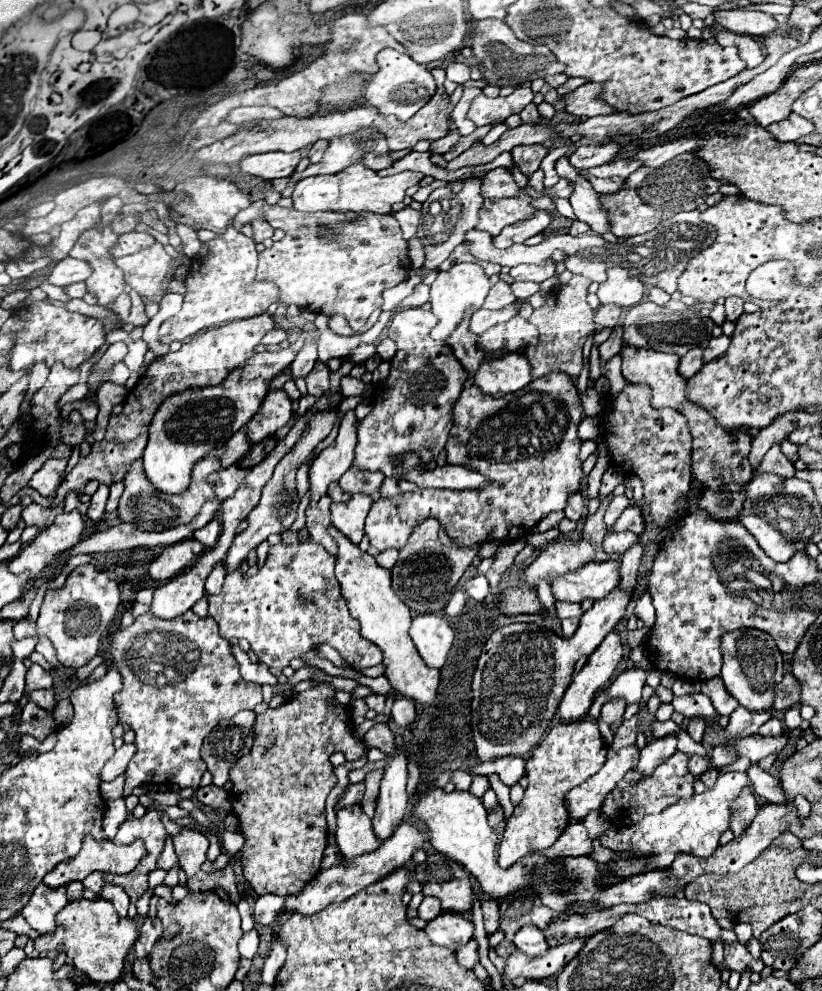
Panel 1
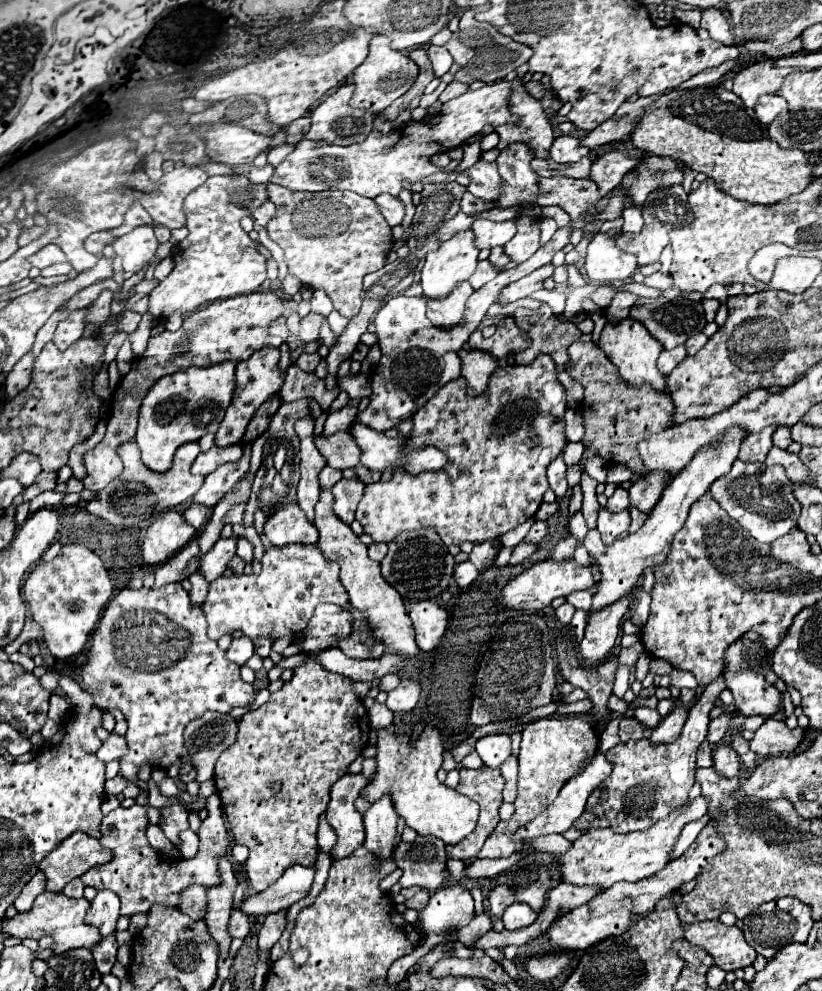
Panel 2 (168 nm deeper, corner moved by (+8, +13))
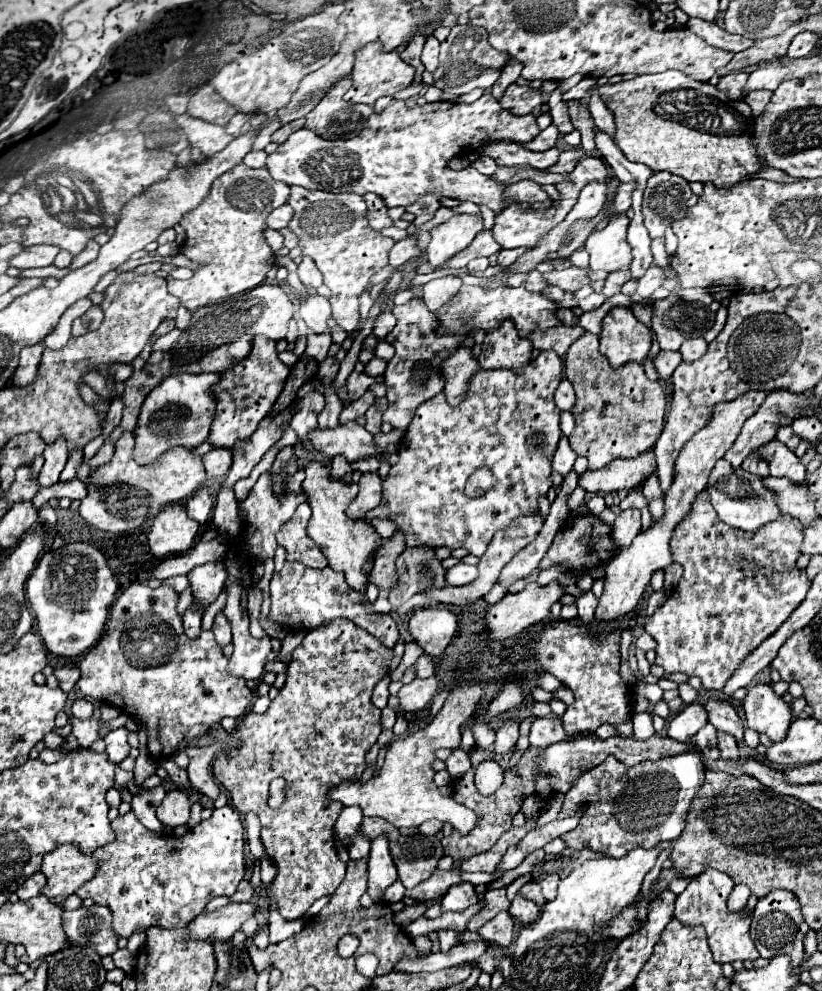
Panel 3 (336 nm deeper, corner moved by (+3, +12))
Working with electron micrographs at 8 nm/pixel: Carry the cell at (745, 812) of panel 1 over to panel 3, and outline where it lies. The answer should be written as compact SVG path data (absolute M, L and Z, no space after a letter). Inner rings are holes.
M717 732L717 748L721 750L721 758L725 758L725 760L739 756L739 746L731 734Z

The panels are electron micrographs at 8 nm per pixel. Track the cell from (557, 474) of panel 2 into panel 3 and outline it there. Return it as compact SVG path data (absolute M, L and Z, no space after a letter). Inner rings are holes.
M563 436L563 438L559 440L557 452L555 452L555 456L553 456L553 470L561 472L561 474L565 476L565 474L573 468L575 458L577 458L577 454L573 454L573 450L571 450L571 446L569 446L567 436Z

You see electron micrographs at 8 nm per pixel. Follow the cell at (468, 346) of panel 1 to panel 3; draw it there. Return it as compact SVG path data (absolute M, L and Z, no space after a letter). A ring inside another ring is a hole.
M451 274L441 276L423 286L423 302L431 312L435 312L443 304L447 304L459 292L459 288L461 288L461 278Z

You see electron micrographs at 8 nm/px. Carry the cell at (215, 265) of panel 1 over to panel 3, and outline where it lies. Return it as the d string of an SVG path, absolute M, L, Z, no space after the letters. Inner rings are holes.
M239 164L213 182L205 202L181 220L181 226L187 232L181 252L191 260L207 262L191 280L169 282L169 292L181 300L181 306L193 312L219 298L253 290L265 280L267 272L275 264L275 254L263 236L267 230L265 220L275 208L283 206L287 198L289 186L273 180L267 168L255 170Z

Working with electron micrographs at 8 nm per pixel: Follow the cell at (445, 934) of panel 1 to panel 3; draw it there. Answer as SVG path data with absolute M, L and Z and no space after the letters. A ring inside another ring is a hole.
M459 882L457 886L451 886L449 892L441 898L443 910L451 910L451 912L461 912L477 902L479 902L479 898L477 898L475 886L471 882Z

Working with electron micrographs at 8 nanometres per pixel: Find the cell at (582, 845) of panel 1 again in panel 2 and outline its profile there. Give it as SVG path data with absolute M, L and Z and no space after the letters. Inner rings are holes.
M526 849L522 853L512 853L506 859L476 859L470 867L466 867L466 877L470 879L480 879L480 877L492 877L498 875L506 869L510 869L512 865L516 865L518 861L522 861L524 857L530 857L534 851Z

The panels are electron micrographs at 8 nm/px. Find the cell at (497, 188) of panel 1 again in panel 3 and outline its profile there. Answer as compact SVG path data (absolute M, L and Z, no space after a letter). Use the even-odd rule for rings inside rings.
M483 94L473 104L435 102L435 104L423 104L423 106L413 106L413 108L407 108L403 100L393 100L381 114L373 112L367 118L367 130L363 130L359 136L351 140L325 140L325 138L315 136L307 128L293 132L283 144L279 144L279 148L273 154L267 156L267 168L275 180L281 180L291 186L295 184L295 186L313 188L313 190L345 190L345 192L355 192L355 194L373 192L381 196L389 208L391 206L409 206L425 194L438 194L459 200L459 202L469 200L475 204L487 204L495 214L499 214L503 208L513 203L513 200L503 200L505 186L497 184L491 176L477 172L473 166L455 172L447 166L447 162L455 156L477 152L483 146L487 146L489 142L511 140L519 144L527 144L533 138L537 138L539 132L541 130L533 114L525 114L525 116L509 114L501 108L501 104L491 94Z

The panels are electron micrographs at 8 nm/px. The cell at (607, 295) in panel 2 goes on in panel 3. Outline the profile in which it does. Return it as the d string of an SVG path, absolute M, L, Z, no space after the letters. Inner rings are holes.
M621 268L621 270L613 272L613 274L609 274L609 278L605 280L603 294L605 294L607 298L609 298L609 296L615 296L627 280L629 280L629 270L627 270L627 268Z

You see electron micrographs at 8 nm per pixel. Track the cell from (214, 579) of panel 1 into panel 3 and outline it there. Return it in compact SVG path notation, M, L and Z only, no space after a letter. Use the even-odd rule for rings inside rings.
M189 608L183 616L183 628L189 638L197 638L197 634L201 632L201 612L195 612L193 608Z

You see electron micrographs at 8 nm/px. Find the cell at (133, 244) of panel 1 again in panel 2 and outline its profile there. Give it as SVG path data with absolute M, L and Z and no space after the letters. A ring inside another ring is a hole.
M98 231L98 233L92 233L92 235L86 239L84 247L86 247L90 253L100 255L100 253L104 251L104 247L110 245L114 239L116 239L116 237L114 237L110 231Z

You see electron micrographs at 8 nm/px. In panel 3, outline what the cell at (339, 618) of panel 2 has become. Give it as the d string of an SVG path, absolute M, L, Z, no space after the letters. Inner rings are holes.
M331 620L329 626L307 632L291 656L287 682L271 700L267 712L247 712L235 726L223 754L213 762L213 776L231 796L231 804L241 814L255 812L261 818L261 840L269 858L277 866L277 876L269 888L269 896L277 900L279 912L287 920L303 916L315 900L333 894L345 878L347 864L337 856L333 838L333 826L343 806L327 800L327 792L343 780L359 780L365 770L365 754L381 734L381 710L371 704L371 692L377 682L387 676L391 658L391 648L383 646L375 636L347 620ZM231 750L237 750L237 754L229 756ZM279 776L287 782L285 802L273 810L267 804L269 784Z

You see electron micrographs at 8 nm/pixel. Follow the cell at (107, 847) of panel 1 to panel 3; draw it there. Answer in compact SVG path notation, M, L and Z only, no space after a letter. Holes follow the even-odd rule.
M59 846L57 850L43 856L41 872L47 878L43 896L47 896L53 904L63 904L67 896L71 896L81 884L91 880L97 870L97 860L79 852L75 846Z

